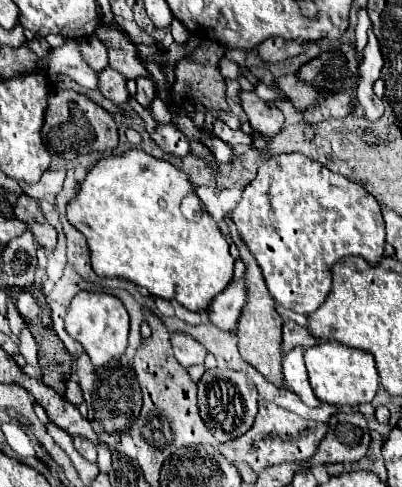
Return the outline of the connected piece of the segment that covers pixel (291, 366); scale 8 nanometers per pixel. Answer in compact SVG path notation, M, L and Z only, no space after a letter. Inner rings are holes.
M296 347L290 353L284 355L284 363L282 363L282 373L284 373L284 385L294 391L302 403L306 403L308 407L316 407L320 401L316 399L316 395L312 393L312 387L308 383L308 375L306 375L306 367L304 367L304 359L302 359L304 349Z

